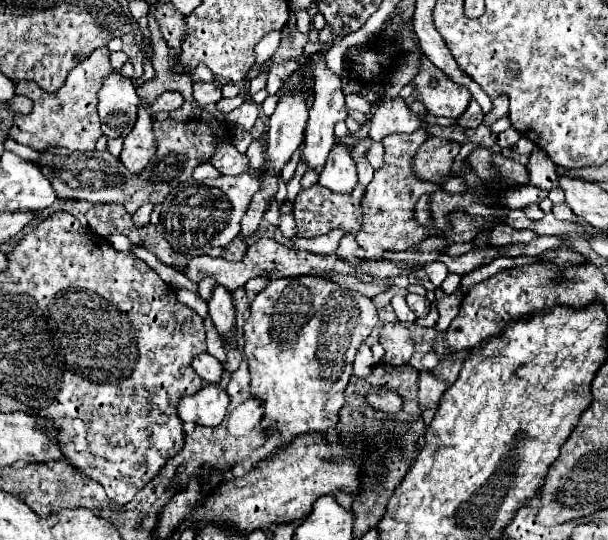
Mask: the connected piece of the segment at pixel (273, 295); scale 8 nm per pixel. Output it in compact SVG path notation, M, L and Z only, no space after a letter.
M314 275L272 279L254 297L250 317L244 323L244 355L250 365L250 393L264 407L264 435L280 441L272 455L288 447L302 433L320 433L328 437L336 431L338 411L344 403L344 387L352 375L356 349L362 341L366 341L376 321L378 313L368 297Z

